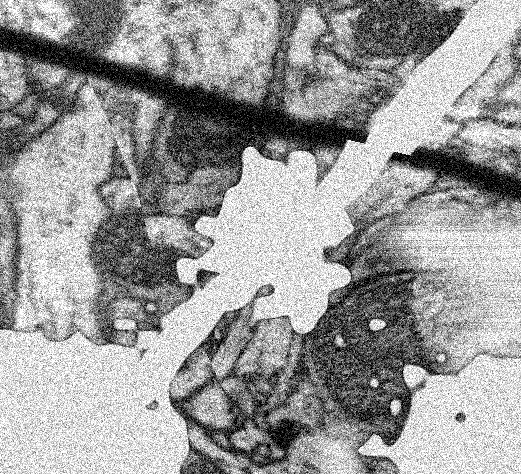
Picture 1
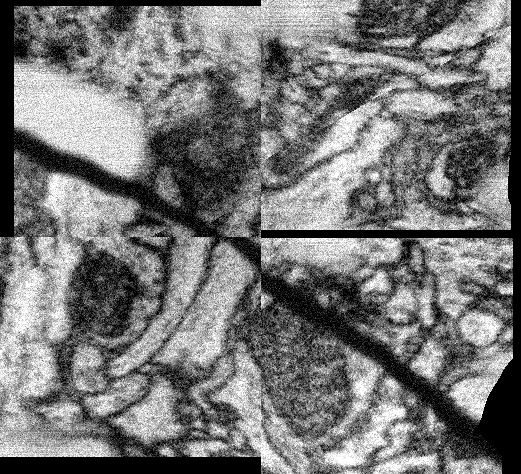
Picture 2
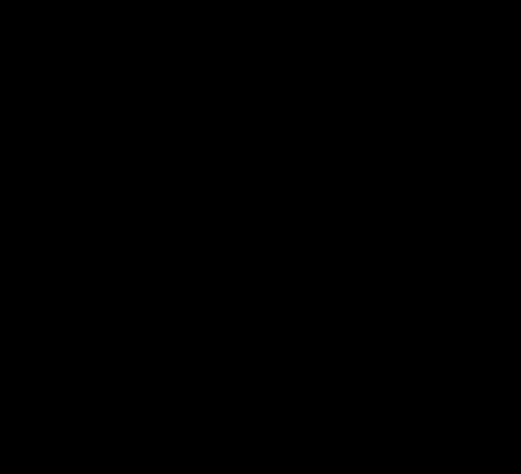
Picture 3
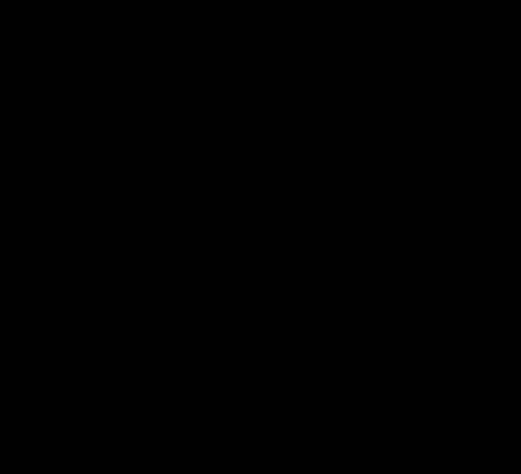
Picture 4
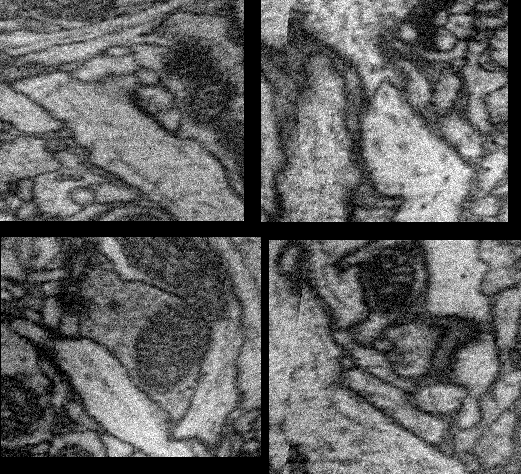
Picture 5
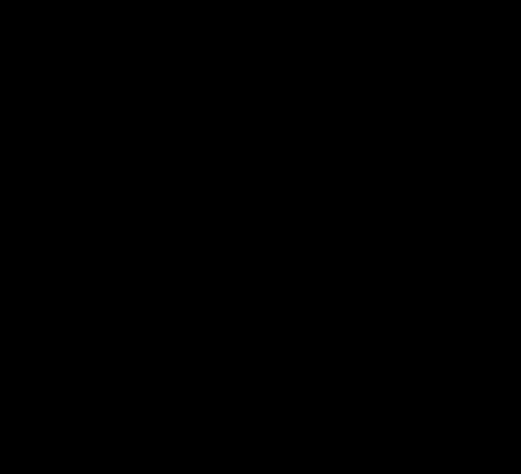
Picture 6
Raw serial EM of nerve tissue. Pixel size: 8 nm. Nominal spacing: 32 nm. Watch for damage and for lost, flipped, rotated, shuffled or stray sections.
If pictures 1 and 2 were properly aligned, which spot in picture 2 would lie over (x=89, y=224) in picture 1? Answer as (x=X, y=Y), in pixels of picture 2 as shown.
(x=67, y=269)

